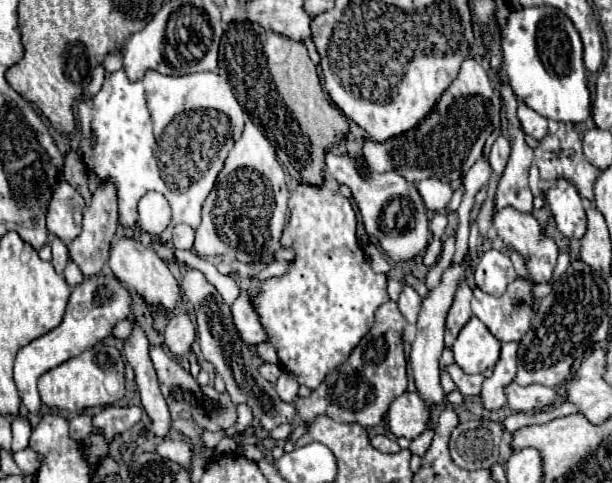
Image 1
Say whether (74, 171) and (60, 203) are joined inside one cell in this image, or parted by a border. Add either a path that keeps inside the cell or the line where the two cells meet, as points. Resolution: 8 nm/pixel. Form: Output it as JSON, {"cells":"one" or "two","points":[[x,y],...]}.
{"cells":"two","points":[[62,177],[72,187],[74,187],[74,189],[78,191],[78,193],[84,198],[86,207]]}

